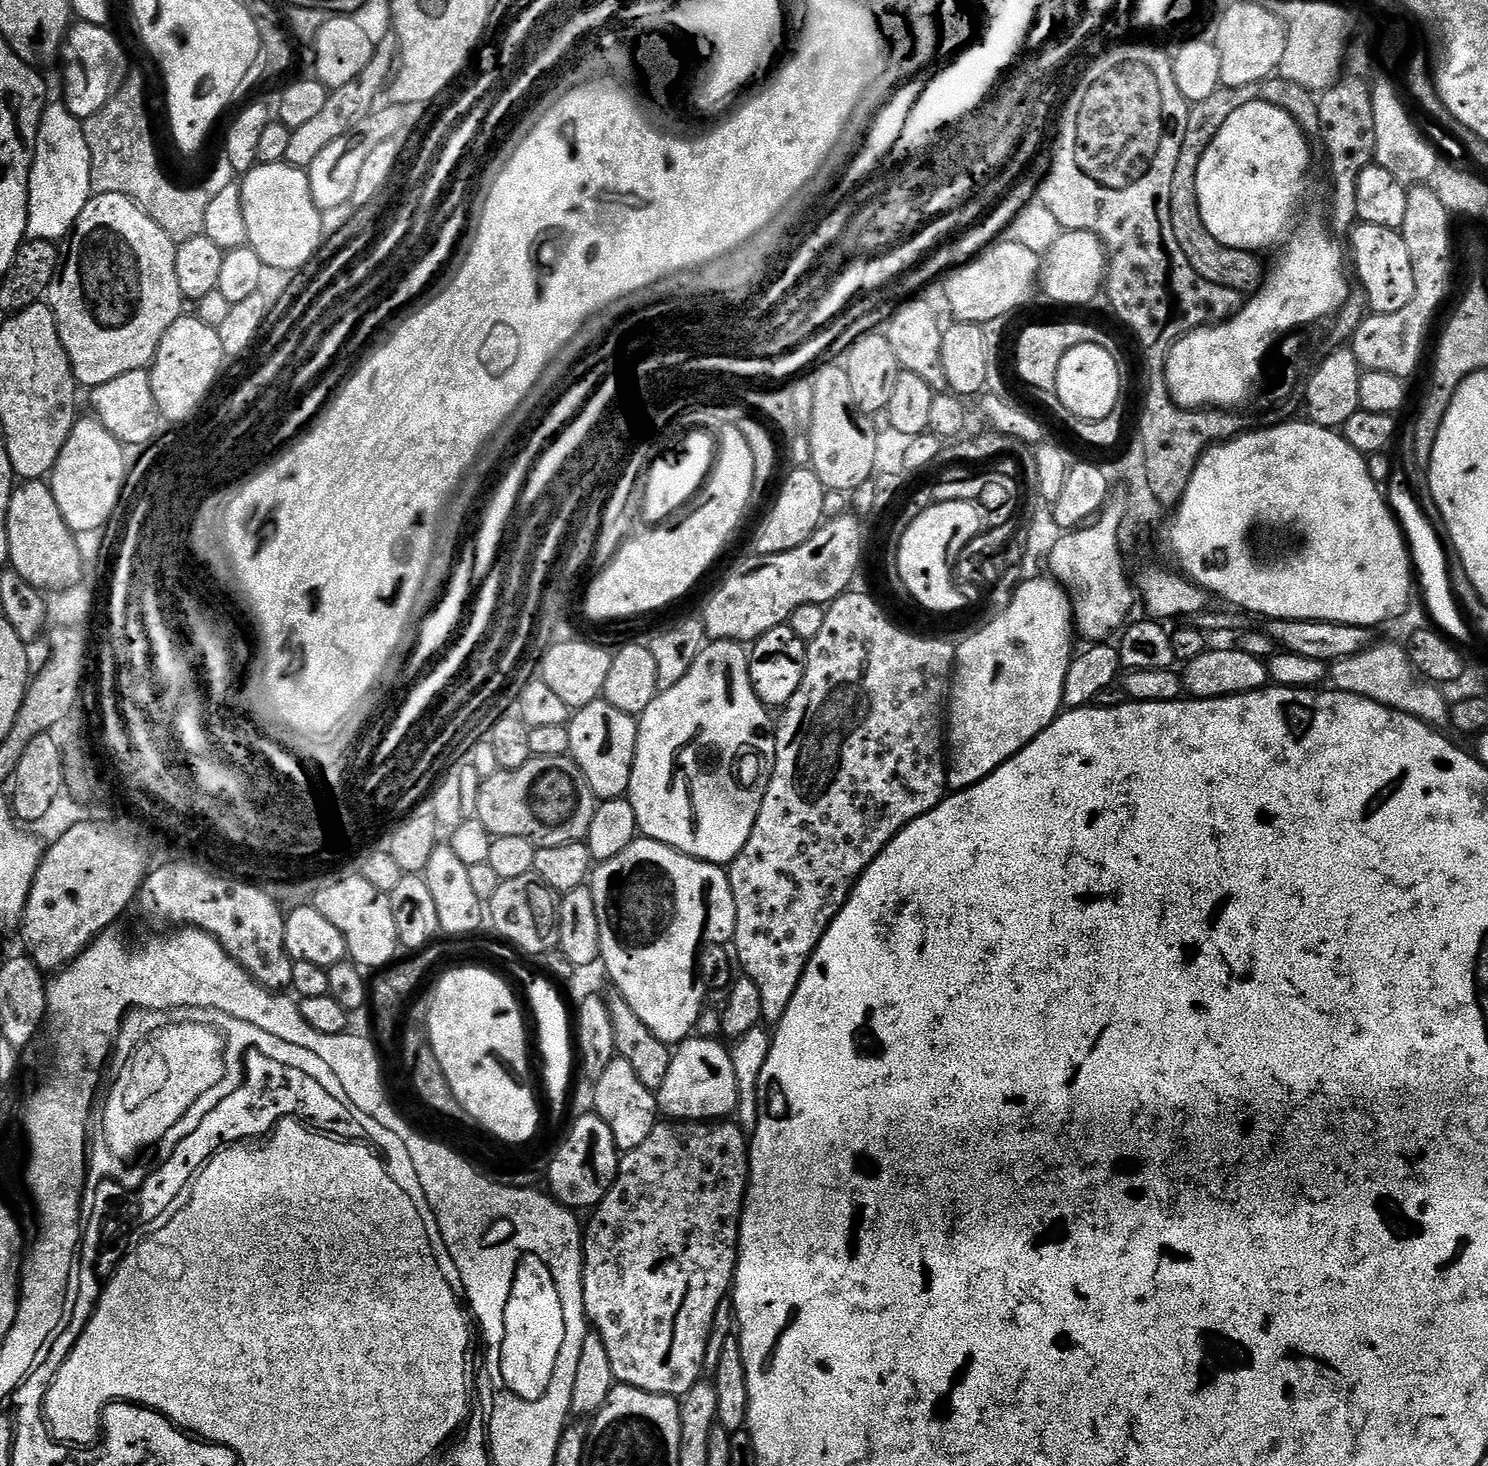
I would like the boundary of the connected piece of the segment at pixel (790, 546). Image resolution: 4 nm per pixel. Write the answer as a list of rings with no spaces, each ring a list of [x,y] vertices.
[[[793,467],[792,473],[784,480],[784,485],[780,488],[780,493],[771,501],[772,509],[764,516],[764,521],[756,528],[756,537],[752,544],[755,555],[773,556],[774,554],[786,554],[786,550],[794,550],[802,546],[820,525],[825,523],[824,514],[824,493],[825,489],[818,478],[818,474],[811,468]]]

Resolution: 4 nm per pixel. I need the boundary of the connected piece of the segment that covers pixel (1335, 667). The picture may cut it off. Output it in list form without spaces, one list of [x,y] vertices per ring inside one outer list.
[[[1373,643],[1372,647],[1362,650],[1362,654],[1354,654],[1345,660],[1337,660],[1330,668],[1330,684],[1337,692],[1349,692],[1355,696],[1361,696],[1367,700],[1378,702],[1387,708],[1393,708],[1395,712],[1401,712],[1407,716],[1418,718],[1424,724],[1433,726],[1447,725],[1450,720],[1450,700],[1443,696],[1437,685],[1421,678],[1416,669],[1408,660],[1408,653],[1403,647],[1396,644]]]

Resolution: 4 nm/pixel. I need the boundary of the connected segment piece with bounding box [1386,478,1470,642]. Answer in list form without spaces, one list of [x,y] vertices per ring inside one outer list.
[[[1399,478],[1393,479],[1386,488],[1386,499],[1406,537],[1406,543],[1410,549],[1410,559],[1414,565],[1418,584],[1424,587],[1424,600],[1428,603],[1428,612],[1432,615],[1431,623],[1443,635],[1453,641],[1461,642],[1470,633],[1470,624],[1458,603],[1458,596],[1452,593],[1452,580],[1448,577],[1448,560],[1446,549],[1438,546],[1438,538],[1430,526],[1430,522],[1424,517],[1424,511],[1420,508],[1420,501],[1410,491],[1409,485],[1404,484]]]

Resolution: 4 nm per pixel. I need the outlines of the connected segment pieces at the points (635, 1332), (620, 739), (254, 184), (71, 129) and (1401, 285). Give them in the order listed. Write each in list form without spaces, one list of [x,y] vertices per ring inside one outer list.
[[[731,1119],[707,1122],[657,1122],[650,1130],[646,1142],[620,1157],[620,1169],[616,1181],[610,1186],[606,1198],[591,1213],[592,1221],[582,1232],[584,1241],[584,1314],[602,1338],[606,1354],[610,1354],[612,1373],[621,1384],[629,1384],[638,1390],[646,1390],[663,1396],[685,1396],[702,1378],[703,1359],[706,1358],[707,1338],[712,1333],[714,1314],[729,1295],[736,1274],[736,1254],[740,1242],[740,1215],[744,1212],[744,1191],[748,1188],[749,1137],[739,1123]]]
[[[601,698],[575,709],[567,726],[572,761],[580,767],[586,782],[590,782],[590,790],[597,801],[621,799],[630,786],[636,757],[640,729],[637,717],[618,710],[618,706],[610,706],[610,702]]]
[[[283,162],[257,163],[255,168],[243,173],[240,193],[242,214],[246,217],[247,247],[256,251],[264,266],[293,273],[314,258],[326,236],[325,217],[314,202],[314,194],[310,194],[310,178],[305,169]]]
[[[49,102],[44,108],[42,114],[42,122],[38,126],[38,138],[36,139],[36,153],[32,159],[32,173],[30,174],[30,182],[28,183],[28,234],[29,240],[51,240],[60,242],[71,233],[76,226],[78,214],[82,214],[82,210],[86,206],[86,202],[91,200],[94,193],[92,190],[92,179],[90,178],[90,146],[86,146],[86,134],[82,121],[74,114],[70,114],[70,110],[62,102]]]
[[[1357,223],[1350,233],[1351,240],[1352,260],[1356,263],[1356,276],[1364,287],[1363,299],[1367,307],[1376,314],[1394,314],[1402,310],[1402,306],[1414,298],[1414,262],[1410,262],[1403,231]]]

